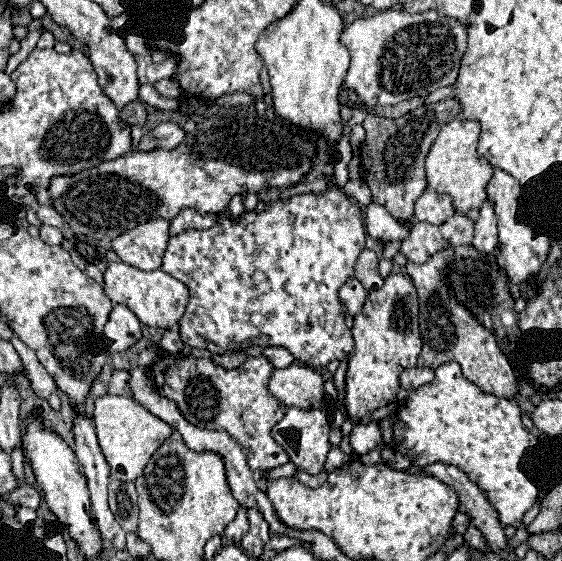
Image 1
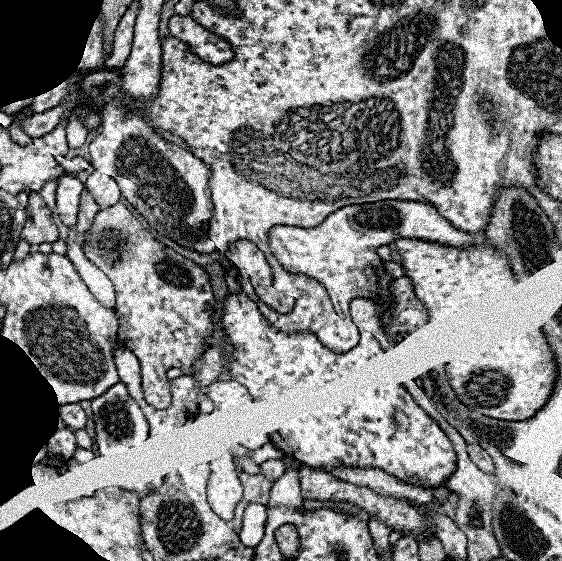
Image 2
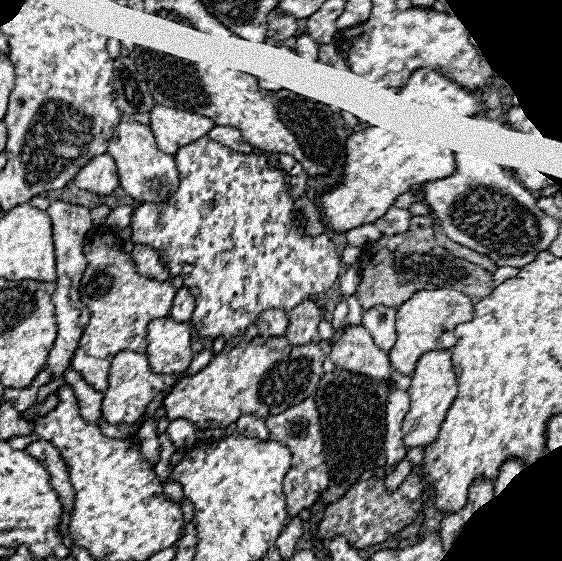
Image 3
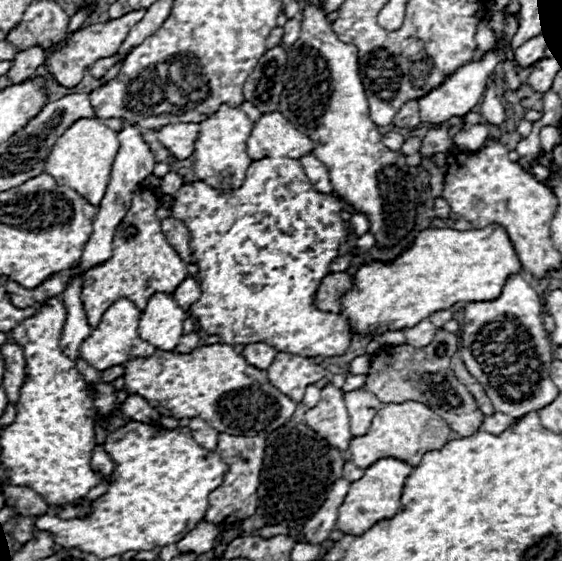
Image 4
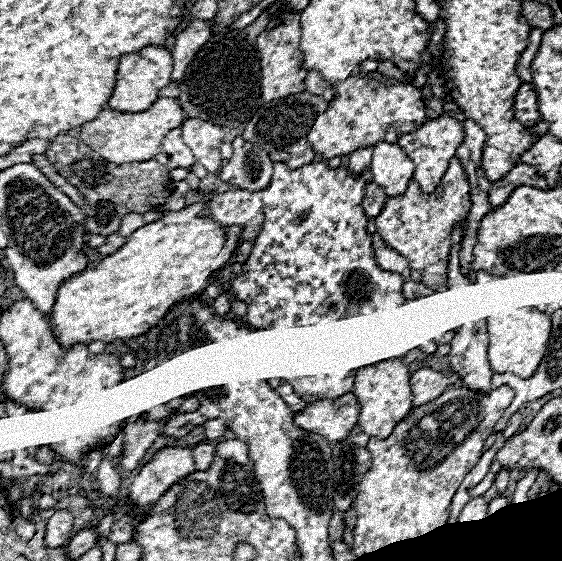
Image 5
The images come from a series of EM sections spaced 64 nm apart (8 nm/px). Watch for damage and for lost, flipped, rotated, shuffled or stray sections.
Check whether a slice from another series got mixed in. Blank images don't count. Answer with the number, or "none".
2

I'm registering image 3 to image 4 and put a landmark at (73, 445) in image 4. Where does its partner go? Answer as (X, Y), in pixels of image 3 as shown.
(143, 502)

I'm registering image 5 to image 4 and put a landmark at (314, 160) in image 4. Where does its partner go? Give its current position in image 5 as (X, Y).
(288, 400)

